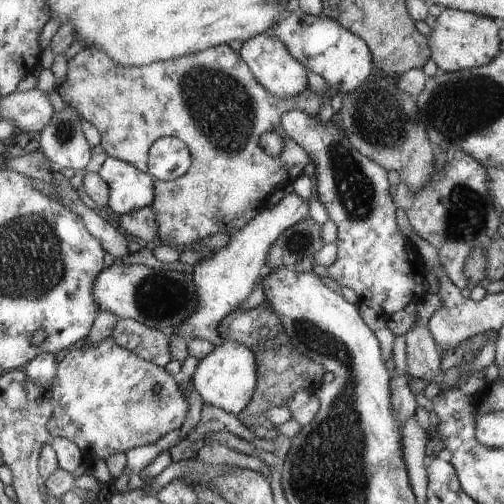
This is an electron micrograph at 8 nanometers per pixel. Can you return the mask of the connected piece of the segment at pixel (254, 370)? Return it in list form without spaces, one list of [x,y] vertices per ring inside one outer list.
[[[226,341],[221,346],[215,346],[215,350],[209,356],[199,361],[191,380],[205,403],[237,416],[239,412],[248,407],[255,396],[259,369],[259,361],[250,348],[237,341]]]

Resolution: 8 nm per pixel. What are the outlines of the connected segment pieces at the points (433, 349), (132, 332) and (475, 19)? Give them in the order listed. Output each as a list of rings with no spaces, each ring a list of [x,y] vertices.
[[[428,326],[407,332],[405,353],[409,376],[430,384],[441,374],[441,352]]]
[[[119,319],[114,334],[117,344],[159,366],[171,362],[169,335],[133,319]]]
[[[444,8],[432,21],[432,25],[429,44],[432,48],[432,60],[437,64],[439,71],[457,72],[483,67],[501,54],[503,41],[501,26],[499,21],[491,16]]]

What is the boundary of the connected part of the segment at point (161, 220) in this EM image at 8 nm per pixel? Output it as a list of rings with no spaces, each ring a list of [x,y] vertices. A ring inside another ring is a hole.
[[[227,44],[142,67],[125,66],[99,48],[85,48],[69,60],[67,66],[66,79],[60,84],[62,100],[71,104],[98,130],[101,134],[100,145],[107,156],[129,161],[147,173],[151,147],[160,138],[180,138],[193,150],[193,168],[175,180],[158,180],[156,199],[152,204],[157,213],[159,239],[163,244],[179,250],[192,247],[193,242],[205,240],[219,232],[229,236],[237,234],[267,209],[269,196],[273,192],[303,176],[311,156],[299,143],[283,133],[282,116],[295,108],[305,110],[311,116],[319,116],[323,104],[339,94],[331,87],[328,94],[317,94],[307,88],[297,96],[279,98],[261,86],[243,57]],[[267,132],[279,132],[285,140],[285,148],[277,158],[267,154],[267,150],[261,146],[261,136]]]

